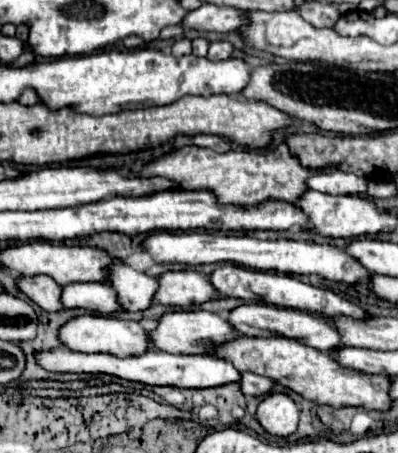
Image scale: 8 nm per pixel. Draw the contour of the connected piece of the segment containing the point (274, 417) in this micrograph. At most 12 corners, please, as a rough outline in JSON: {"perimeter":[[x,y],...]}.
{"perimeter":[[270,392],[256,420],[274,436],[290,436],[298,408],[284,392]]}

